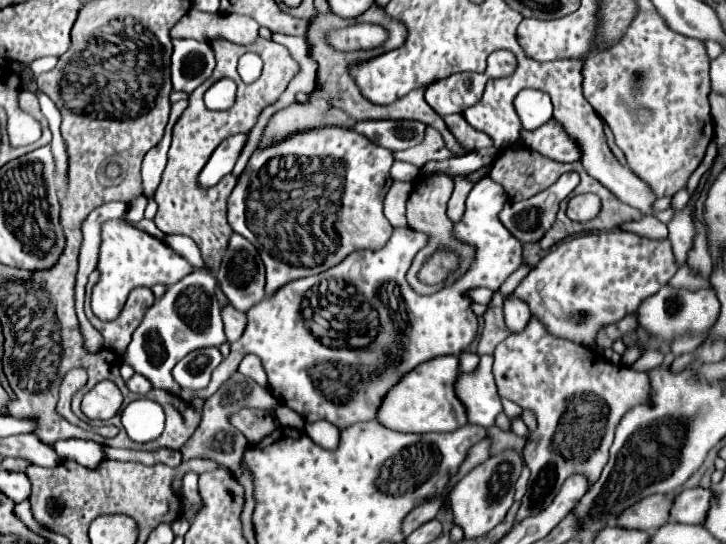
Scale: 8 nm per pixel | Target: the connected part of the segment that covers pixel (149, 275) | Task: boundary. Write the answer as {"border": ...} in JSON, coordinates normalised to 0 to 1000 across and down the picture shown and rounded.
{"border":[[[152,403],[140,414],[140,447],[132,487],[132,498],[138,498],[138,513],[127,528],[127,575],[140,590],[160,586],[168,572],[168,561],[174,557],[176,539],[185,528],[212,528],[215,520],[231,528],[264,502],[264,494],[267,491],[226,443],[182,417],[171,403]]]}

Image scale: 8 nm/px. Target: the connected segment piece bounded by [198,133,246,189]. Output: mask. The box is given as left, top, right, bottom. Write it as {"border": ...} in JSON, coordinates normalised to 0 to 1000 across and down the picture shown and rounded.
{"border":[[[336,244],[309,256],[300,267],[300,274],[292,281],[287,300],[281,303],[278,318],[273,322],[273,340],[287,347],[287,344],[295,344],[309,322],[314,322],[322,311],[322,300],[336,270],[336,259],[339,259]]]}

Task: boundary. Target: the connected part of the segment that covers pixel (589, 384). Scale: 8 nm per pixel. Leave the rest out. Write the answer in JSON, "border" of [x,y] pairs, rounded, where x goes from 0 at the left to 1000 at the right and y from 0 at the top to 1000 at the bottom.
{"border":[[[730,586],[719,612],[705,612],[694,623],[680,645],[680,697],[686,711],[686,726],[694,733],[708,737],[719,752],[730,752],[738,763],[741,789],[730,800],[722,822],[722,847],[730,858],[730,888],[727,903],[719,917],[713,954],[719,958],[727,947],[744,943],[752,928],[760,925],[766,906],[771,903],[774,888],[785,873],[807,873],[810,895],[824,884],[832,855],[837,851],[837,825],[846,807],[846,792],[857,770],[857,763],[879,741],[893,741],[895,704],[890,686],[873,682],[862,671],[846,671],[832,660],[826,642],[802,638],[796,631],[785,631],[782,623],[769,623],[741,594],[741,586]]]}

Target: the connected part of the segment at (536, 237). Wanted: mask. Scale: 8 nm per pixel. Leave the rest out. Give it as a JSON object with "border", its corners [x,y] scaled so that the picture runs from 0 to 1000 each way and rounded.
{"border":[[[782,316],[774,320],[774,325],[766,333],[752,351],[747,351],[741,362],[733,366],[722,366],[722,369],[700,369],[694,377],[694,384],[689,388],[689,406],[697,421],[705,425],[705,432],[711,432],[713,443],[719,447],[736,447],[744,443],[749,436],[749,428],[760,417],[760,410],[766,406],[766,392],[771,384],[771,373],[780,366],[799,340],[799,325],[793,316]]]}

